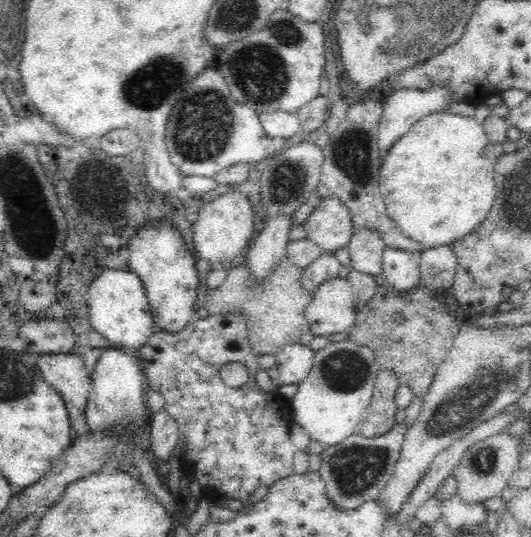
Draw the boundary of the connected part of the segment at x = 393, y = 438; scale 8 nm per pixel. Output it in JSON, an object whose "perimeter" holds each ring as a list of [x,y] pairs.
{"perimeter":[[[405,422],[395,426],[382,436],[368,438],[360,433],[352,433],[340,444],[325,446],[319,454],[319,477],[325,484],[325,493],[330,502],[339,510],[356,510],[366,500],[378,499],[380,491],[388,484],[396,462],[400,458],[402,442],[407,432]]]}

